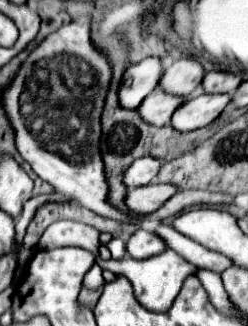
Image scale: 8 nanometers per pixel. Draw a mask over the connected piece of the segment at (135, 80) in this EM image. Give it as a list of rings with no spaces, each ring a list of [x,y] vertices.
[[[147,58],[125,70],[123,82],[119,84],[119,106],[125,110],[135,110],[141,100],[155,90],[161,76],[161,62],[157,58]]]

